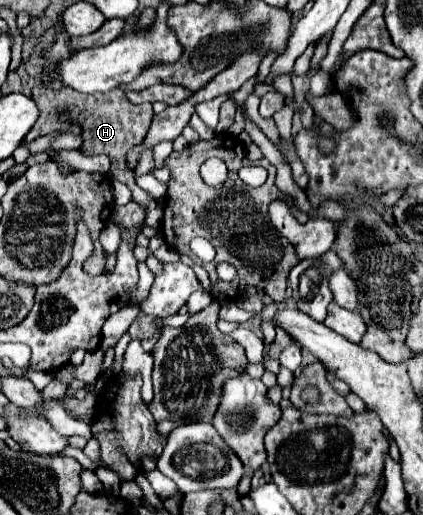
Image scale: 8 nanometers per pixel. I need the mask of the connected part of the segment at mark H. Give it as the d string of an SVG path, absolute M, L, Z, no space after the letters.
M41 85L39 89L33 87L33 101L37 103L39 119L33 125L33 129L29 131L29 135L25 137L27 141L33 141L41 135L69 131L71 125L79 125L81 127L81 137L83 137L83 145L81 145L79 151L85 153L85 155L105 153L111 159L113 179L125 183L132 191L133 200L147 207L145 224L154 228L161 225L163 209L157 205L156 201L147 192L137 186L135 173L127 165L127 153L135 145L139 145L145 139L147 131L149 131L149 123L153 119L153 109L151 109L149 103L143 103L143 105L129 103L123 89L109 91L109 95L85 95L85 93L79 93L71 87L51 89L51 87L45 87L45 85Z

